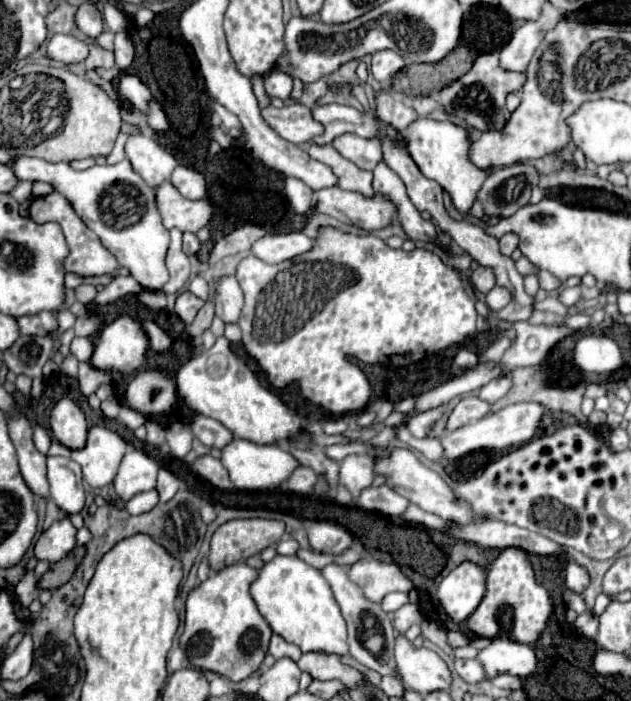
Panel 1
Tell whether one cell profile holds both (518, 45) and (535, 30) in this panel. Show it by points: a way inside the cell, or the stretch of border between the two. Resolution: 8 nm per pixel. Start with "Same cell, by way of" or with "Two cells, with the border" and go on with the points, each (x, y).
Same cell, by way of (524, 34)

